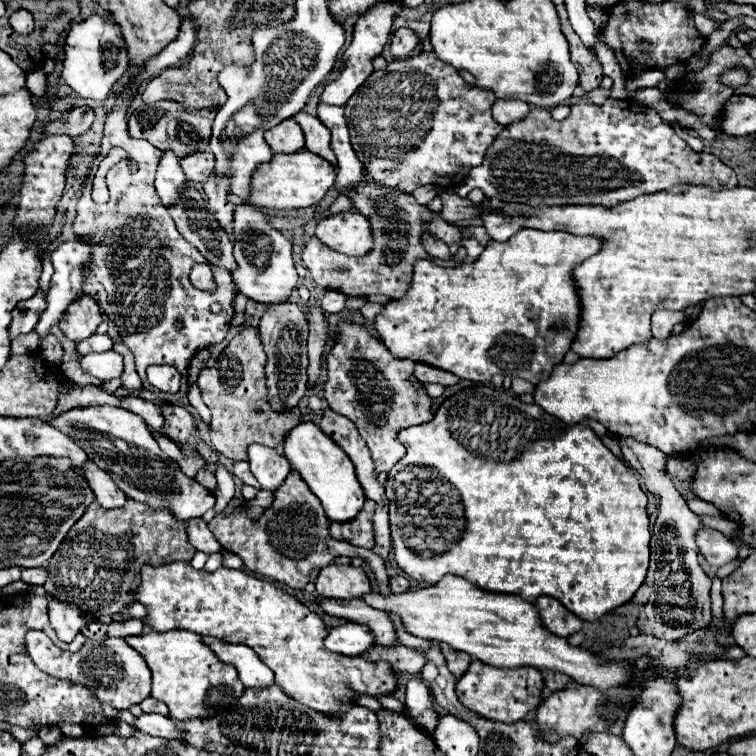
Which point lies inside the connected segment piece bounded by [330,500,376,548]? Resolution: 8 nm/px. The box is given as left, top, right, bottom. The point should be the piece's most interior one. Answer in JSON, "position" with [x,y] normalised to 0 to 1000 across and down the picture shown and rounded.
{"position":[476,704]}

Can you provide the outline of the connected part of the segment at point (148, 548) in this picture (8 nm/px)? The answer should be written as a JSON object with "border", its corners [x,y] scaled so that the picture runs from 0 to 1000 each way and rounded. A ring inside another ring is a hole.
{"border":[[[169,661],[159,675],[138,675],[130,664],[122,664],[58,749],[63,757],[58,778],[69,791],[79,791],[79,796],[93,796],[95,802],[101,799],[108,815],[116,812],[130,820],[132,815],[156,812],[177,796],[175,786],[180,783],[190,746],[251,743],[257,730],[259,725],[249,716],[246,690],[233,688],[222,675],[204,677],[177,661]],[[111,743],[122,754],[111,754]]]}

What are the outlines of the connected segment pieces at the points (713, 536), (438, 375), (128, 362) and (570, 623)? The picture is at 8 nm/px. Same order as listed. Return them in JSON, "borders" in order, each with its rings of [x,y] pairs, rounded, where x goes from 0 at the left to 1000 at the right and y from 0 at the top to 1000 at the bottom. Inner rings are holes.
{"borders":[[[[926,698],[921,704],[921,720],[926,733],[942,749],[958,749],[963,743],[976,741],[976,722],[971,722],[971,717],[950,701]]],[[[550,481],[550,500],[558,505],[558,508],[569,508],[569,505],[577,505],[577,508],[585,508],[585,511],[598,511],[598,508],[606,508],[608,500],[603,500],[601,495],[593,495],[587,489],[579,489],[579,487],[571,487],[566,481]]],[[[151,452],[151,464],[164,471],[164,495],[161,495],[161,513],[167,516],[177,516],[177,513],[188,513],[188,505],[180,495],[180,487],[177,487],[177,471],[175,466],[159,455],[159,452]]],[[[714,788],[709,794],[709,804],[712,804],[722,831],[730,833],[730,839],[735,839],[741,844],[751,844],[754,839],[762,839],[770,833],[770,820],[765,815],[759,815],[754,807],[749,807],[735,791]]]]}

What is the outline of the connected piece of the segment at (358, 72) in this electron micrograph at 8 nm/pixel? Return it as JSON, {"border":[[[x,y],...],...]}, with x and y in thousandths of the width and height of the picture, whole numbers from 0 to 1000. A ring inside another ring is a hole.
{"border":[[[500,3],[495,5],[487,16],[481,16],[481,21],[474,24],[471,34],[468,34],[468,48],[466,48],[466,58],[458,63],[458,69],[452,71],[452,95],[444,106],[439,106],[423,132],[431,135],[431,138],[442,138],[442,140],[455,140],[460,135],[460,130],[474,119],[474,114],[495,95],[492,90],[492,79],[497,74],[505,71],[505,63],[511,61],[513,50],[516,50],[516,40],[519,40],[519,24],[532,13],[529,3]]]}

